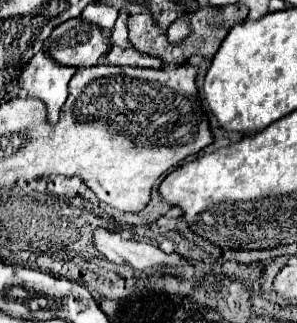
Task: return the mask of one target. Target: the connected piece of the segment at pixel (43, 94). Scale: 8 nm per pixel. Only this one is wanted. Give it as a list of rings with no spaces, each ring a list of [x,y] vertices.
[[[36,53],[28,69],[18,79],[20,97],[34,97],[46,105],[48,123],[56,123],[60,107],[68,97],[68,81],[76,73],[74,67],[64,67],[52,61],[46,53]]]

